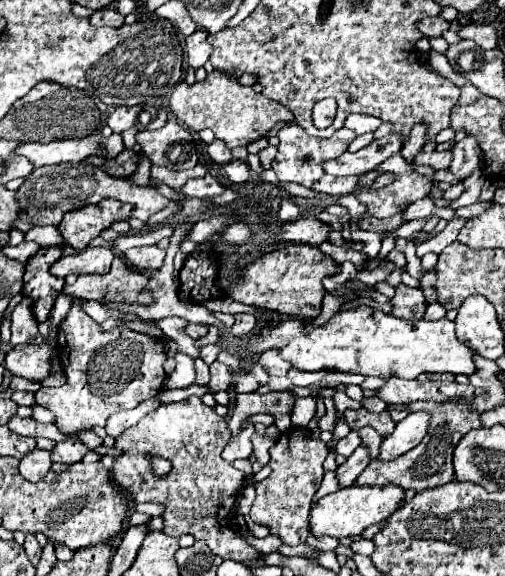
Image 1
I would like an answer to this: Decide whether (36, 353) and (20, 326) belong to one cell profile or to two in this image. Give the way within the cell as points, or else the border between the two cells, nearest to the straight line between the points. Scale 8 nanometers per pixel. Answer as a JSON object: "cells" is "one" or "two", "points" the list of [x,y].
{"cells":"two","points":[[12,347],[21,344],[40,343]]}

